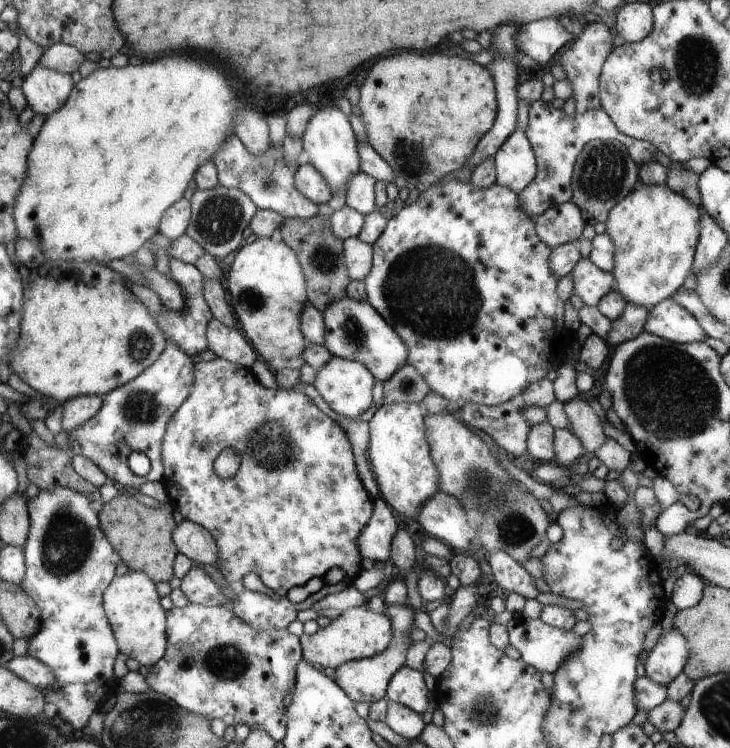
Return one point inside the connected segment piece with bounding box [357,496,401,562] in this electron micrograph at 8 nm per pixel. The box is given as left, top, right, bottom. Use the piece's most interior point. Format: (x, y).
(375, 541)

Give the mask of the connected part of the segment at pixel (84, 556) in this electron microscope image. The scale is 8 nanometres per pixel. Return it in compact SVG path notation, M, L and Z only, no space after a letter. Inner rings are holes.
M57 486L52 490L40 491L38 496L28 500L31 527L22 546L26 570L21 585L41 609L41 627L28 640L27 654L54 671L57 684L42 692L48 703L57 706L57 714L76 729L86 726L98 702L104 698L104 686L112 686L116 680L114 662L118 658L119 646L108 622L103 600L106 588L116 576L121 555L101 528L98 508L99 504L90 496L70 487Z

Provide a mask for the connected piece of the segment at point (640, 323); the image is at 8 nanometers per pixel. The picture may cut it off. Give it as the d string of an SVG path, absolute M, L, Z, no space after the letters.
M628 301L620 318L611 322L611 332L608 335L608 345L616 346L636 338L642 331L648 318L649 310L642 305Z

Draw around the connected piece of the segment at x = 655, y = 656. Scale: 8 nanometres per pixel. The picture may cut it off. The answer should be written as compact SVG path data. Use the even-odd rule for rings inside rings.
M676 628L662 631L657 642L646 652L645 674L654 682L668 686L682 670L689 658L689 641Z

